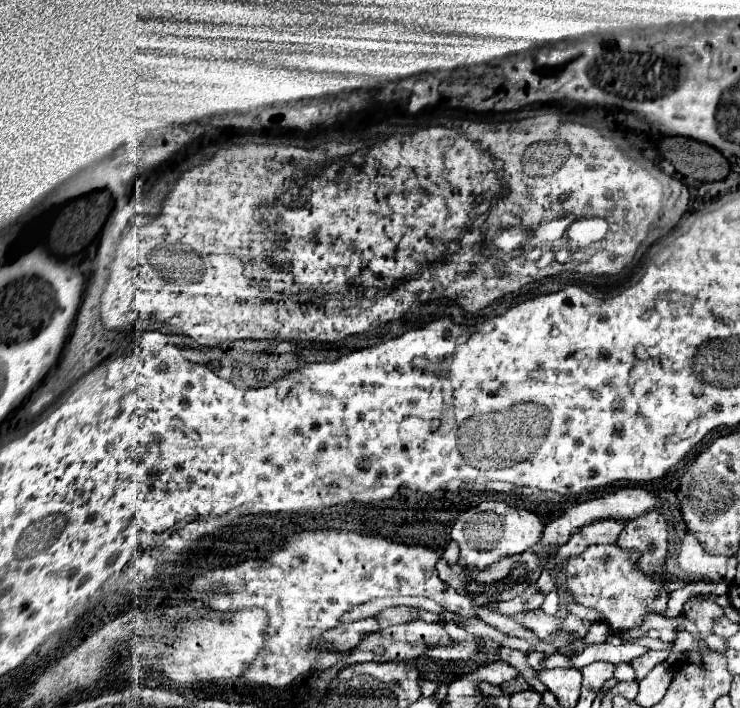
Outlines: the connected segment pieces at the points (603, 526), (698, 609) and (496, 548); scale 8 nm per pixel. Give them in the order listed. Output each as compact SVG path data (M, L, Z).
M599 520L583 526L579 532L571 536L567 544L559 548L555 556L555 564L565 564L569 556L585 552L585 548L589 548L591 544L615 544L621 530L623 530L623 524L617 520Z
M691 596L683 606L683 614L687 620L693 620L699 636L709 636L713 634L715 616L723 616L723 608L719 608L713 600L701 600L697 596Z
M481 502L479 506L469 508L457 518L451 530L451 538L459 542L461 548L459 562L463 568L469 570L485 570L505 556L521 554L533 548L541 540L541 534L543 534L543 524L533 512L525 508L507 506L505 502Z

